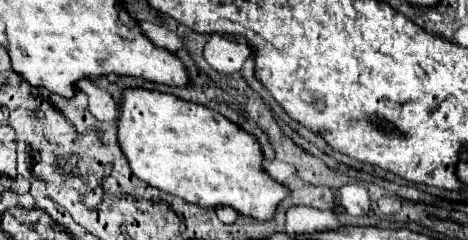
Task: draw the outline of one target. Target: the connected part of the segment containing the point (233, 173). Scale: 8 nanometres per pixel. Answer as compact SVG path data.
M128 87L122 91L118 145L132 173L148 185L200 207L230 205L238 213L266 221L288 189L262 169L262 151L254 135L220 113L176 95Z

